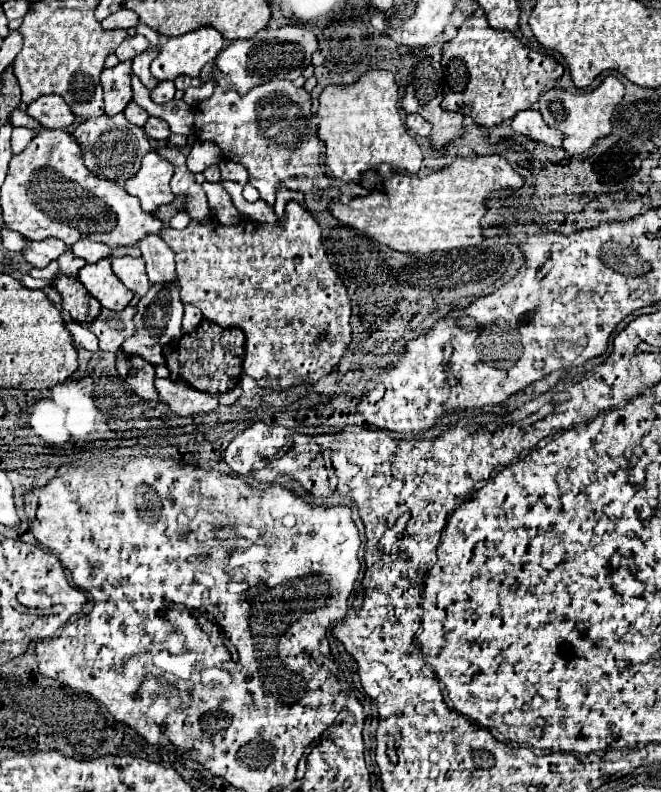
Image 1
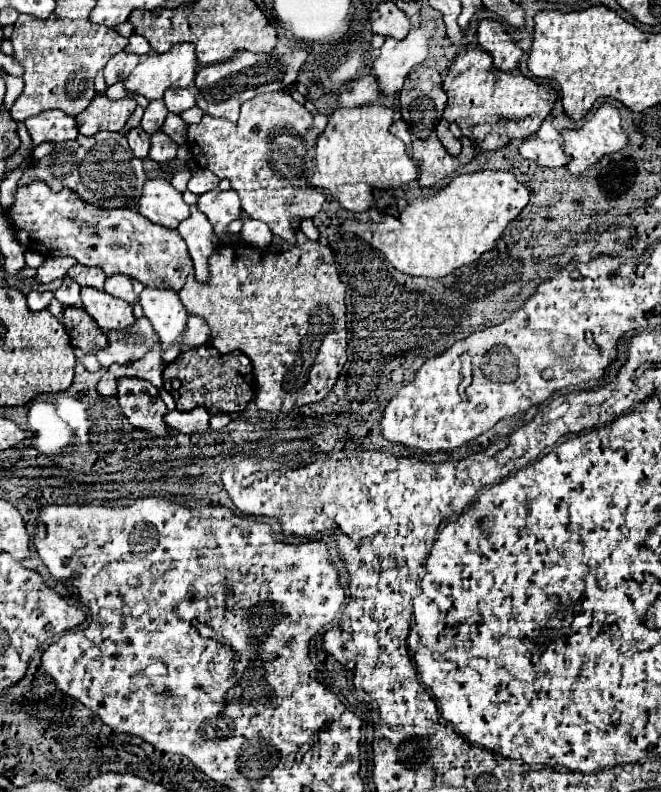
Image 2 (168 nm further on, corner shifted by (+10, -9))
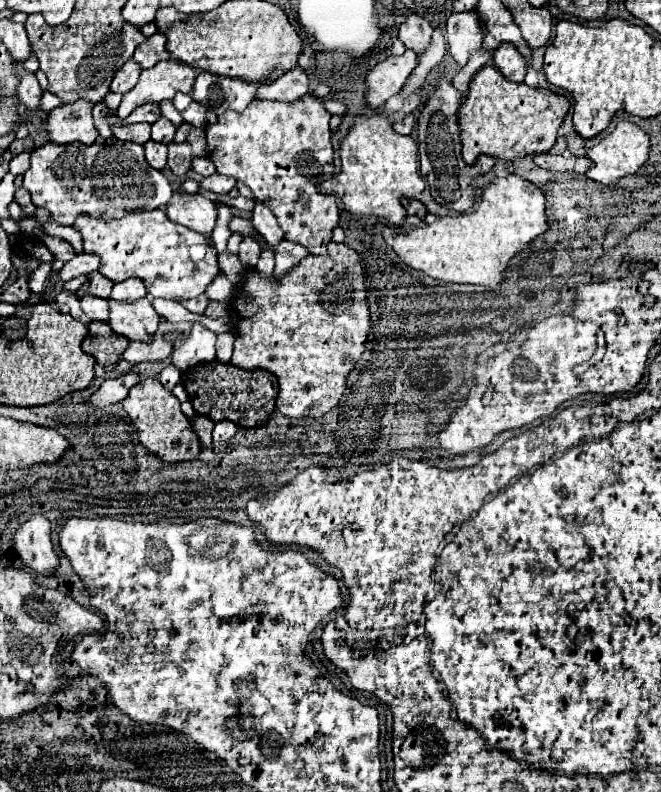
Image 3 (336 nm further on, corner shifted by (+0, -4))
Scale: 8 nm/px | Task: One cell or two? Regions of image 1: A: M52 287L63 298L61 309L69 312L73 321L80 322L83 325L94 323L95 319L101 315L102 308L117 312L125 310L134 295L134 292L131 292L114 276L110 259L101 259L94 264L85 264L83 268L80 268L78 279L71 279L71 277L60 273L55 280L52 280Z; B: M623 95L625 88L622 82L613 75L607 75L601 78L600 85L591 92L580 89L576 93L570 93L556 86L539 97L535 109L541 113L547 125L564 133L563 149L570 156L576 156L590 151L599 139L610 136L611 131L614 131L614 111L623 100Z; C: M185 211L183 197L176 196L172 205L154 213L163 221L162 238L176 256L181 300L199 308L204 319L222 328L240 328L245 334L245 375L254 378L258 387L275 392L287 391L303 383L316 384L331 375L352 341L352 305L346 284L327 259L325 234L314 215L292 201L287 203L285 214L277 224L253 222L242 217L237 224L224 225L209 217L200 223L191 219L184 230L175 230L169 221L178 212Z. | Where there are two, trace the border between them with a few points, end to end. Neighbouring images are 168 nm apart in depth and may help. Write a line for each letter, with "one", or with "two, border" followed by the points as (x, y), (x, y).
A: two, border (77, 279), (90, 293), (102, 307)
B: one
C: one

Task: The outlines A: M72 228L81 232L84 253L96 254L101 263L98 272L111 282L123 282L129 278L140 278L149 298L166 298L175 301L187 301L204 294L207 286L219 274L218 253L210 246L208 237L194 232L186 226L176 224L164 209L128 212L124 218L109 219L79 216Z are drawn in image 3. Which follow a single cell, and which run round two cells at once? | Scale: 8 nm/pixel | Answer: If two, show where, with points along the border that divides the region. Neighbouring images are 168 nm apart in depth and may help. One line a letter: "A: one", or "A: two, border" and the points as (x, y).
A: one

